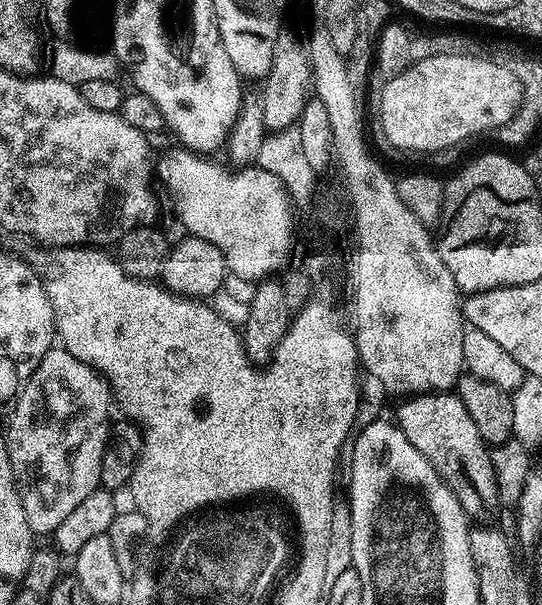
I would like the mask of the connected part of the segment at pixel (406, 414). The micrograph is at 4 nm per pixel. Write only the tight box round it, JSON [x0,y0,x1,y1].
[395,392,501,522]

